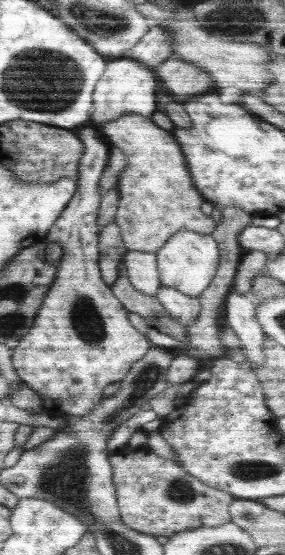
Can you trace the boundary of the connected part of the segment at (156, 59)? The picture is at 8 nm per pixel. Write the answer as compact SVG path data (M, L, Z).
M156 22L124 56L153 70L171 57L171 39L161 28L160 22Z

